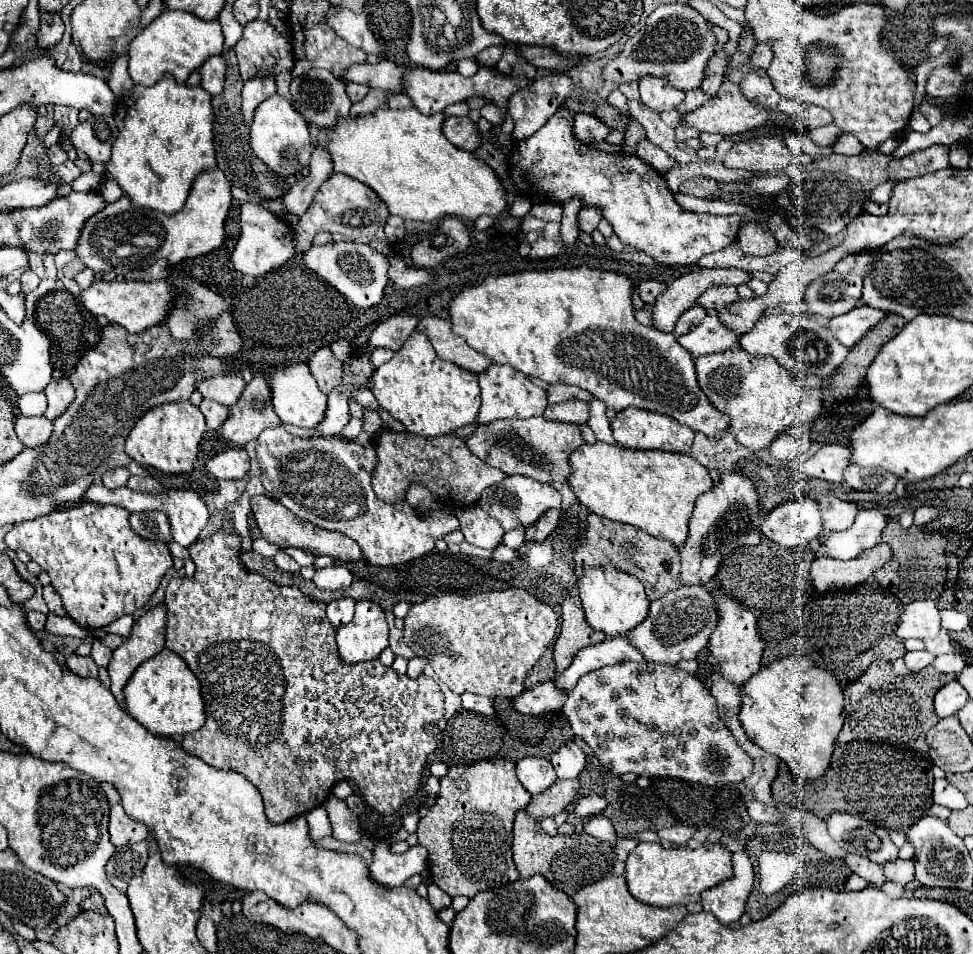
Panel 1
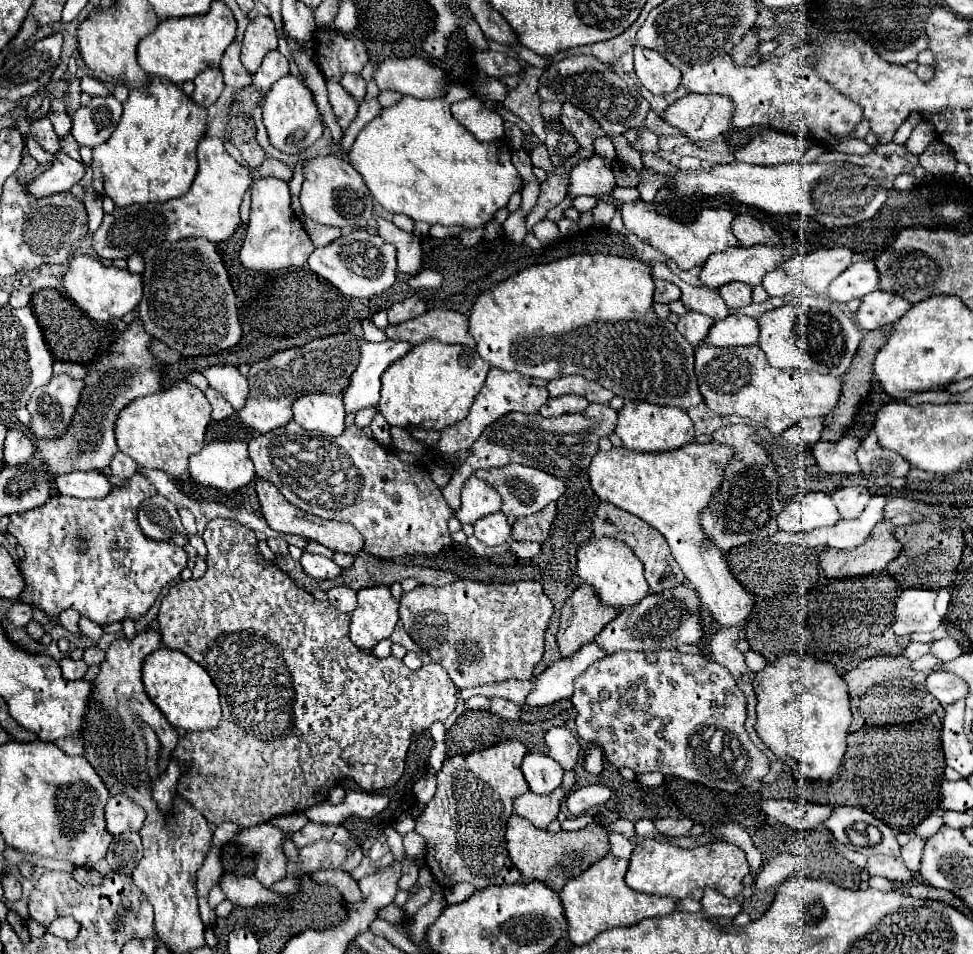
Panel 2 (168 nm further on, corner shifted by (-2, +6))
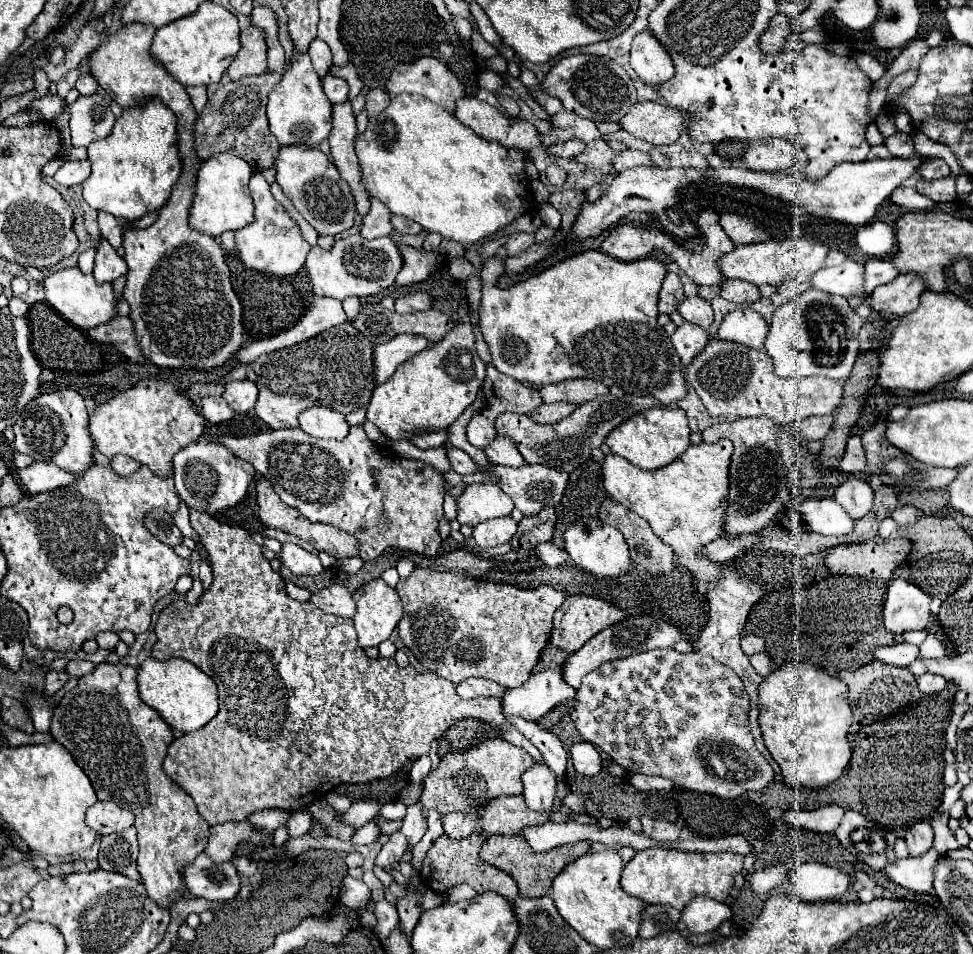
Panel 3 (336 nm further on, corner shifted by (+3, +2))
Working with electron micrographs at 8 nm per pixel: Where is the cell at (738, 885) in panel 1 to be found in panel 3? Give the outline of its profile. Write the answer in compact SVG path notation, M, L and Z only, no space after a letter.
M708 896L694 898L682 912L682 920L686 922L692 934L704 934L704 932L716 930L730 916L732 912L724 902L716 902Z

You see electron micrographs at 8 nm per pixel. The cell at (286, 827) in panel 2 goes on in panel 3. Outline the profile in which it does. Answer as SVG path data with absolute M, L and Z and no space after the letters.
M224 822L210 828L210 838L206 846L206 854L212 858L212 862L222 864L232 858L238 844L248 842L252 846L258 846L264 840L260 828L256 828L250 822Z

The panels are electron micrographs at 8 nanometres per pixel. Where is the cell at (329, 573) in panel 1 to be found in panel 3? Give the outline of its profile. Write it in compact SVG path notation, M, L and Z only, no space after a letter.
M296 544L282 546L282 564L296 576L316 576L324 572L320 558L312 552L302 550Z

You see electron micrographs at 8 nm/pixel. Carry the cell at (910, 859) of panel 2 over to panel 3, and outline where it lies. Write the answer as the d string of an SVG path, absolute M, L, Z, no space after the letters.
M920 822L920 824L912 824L906 834L904 834L906 846L910 856L922 856L924 852L928 852L932 848L932 840L934 840L934 832L930 822Z

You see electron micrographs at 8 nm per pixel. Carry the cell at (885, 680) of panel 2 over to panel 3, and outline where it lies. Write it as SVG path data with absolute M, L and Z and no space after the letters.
M870 662L854 672L844 670L838 674L838 678L842 682L848 684L850 694L848 694L848 702L854 714L850 732L858 732L862 726L872 724L874 720L888 720L890 714L896 714L898 710L910 706L912 702L922 698L922 692L916 688L916 678L912 676L912 672L908 668L898 668L898 666L888 666L882 662Z

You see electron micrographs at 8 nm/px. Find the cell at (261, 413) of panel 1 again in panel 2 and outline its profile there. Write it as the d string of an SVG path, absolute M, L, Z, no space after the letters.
M339 332L325 338L315 338L303 346L277 352L265 360L259 360L249 370L249 398L245 408L239 410L239 418L245 426L251 426L259 432L271 432L279 426L291 422L291 404L305 394L335 394L349 386L349 376L357 368L357 356L361 348L361 338L353 332Z

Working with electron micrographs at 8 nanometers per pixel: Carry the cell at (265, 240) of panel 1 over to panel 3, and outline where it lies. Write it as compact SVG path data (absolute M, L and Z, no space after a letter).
M260 172L250 178L250 196L254 198L256 206L254 222L236 230L236 250L240 254L240 260L252 270L272 272L274 276L294 276L304 266L306 254L312 246L300 236L300 230L294 220L290 220L284 208L274 200L270 184Z

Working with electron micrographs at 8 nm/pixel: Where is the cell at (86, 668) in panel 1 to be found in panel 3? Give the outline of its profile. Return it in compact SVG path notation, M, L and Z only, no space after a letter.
M50 670L48 674L46 674L46 686L44 686L44 694L46 696L52 696L52 694L56 694L66 682L68 682L68 674L66 672L56 672L56 670Z

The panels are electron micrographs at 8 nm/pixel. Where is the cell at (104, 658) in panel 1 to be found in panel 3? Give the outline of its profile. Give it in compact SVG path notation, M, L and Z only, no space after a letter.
M70 660L68 666L66 666L66 672L70 676L84 676L84 674L90 674L94 670L94 664L90 660Z

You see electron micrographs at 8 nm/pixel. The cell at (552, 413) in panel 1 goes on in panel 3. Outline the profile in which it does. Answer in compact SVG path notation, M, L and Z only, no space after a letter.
M554 402L554 404L542 404L540 408L536 408L530 418L534 422L540 424L552 424L552 422L560 422L562 418L570 416L576 410L576 404L570 402Z

